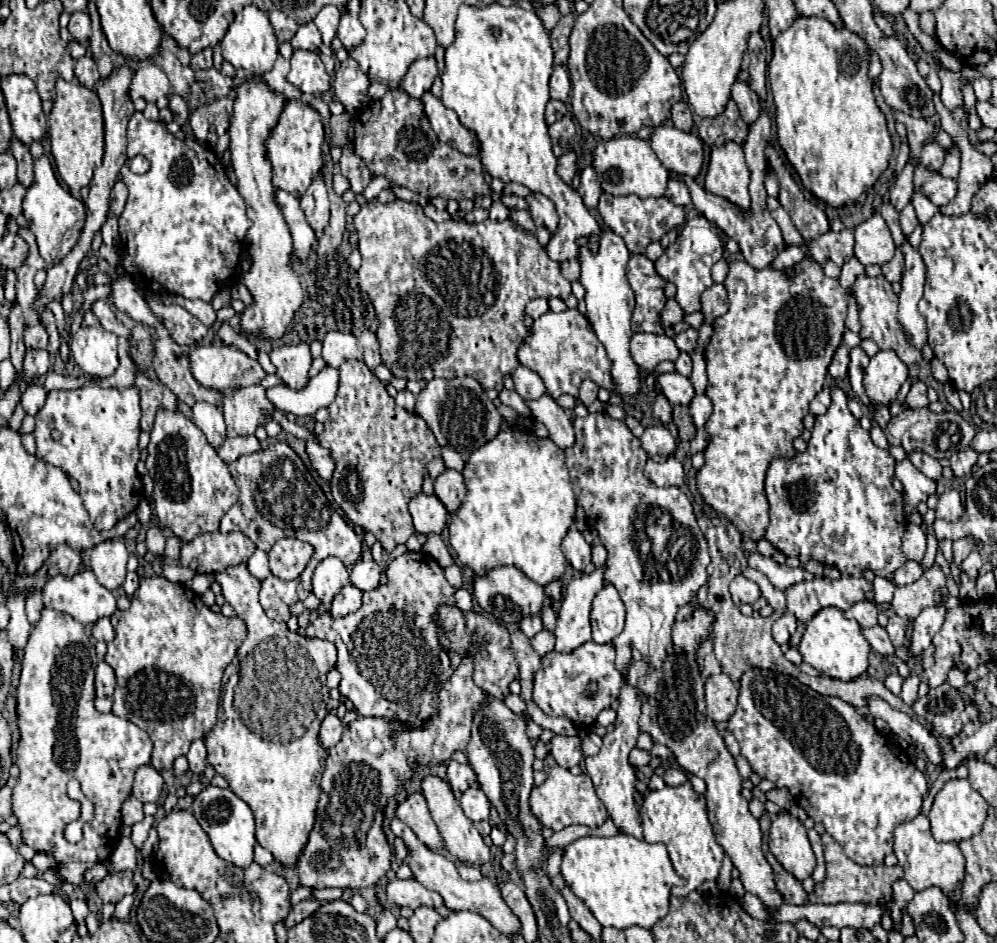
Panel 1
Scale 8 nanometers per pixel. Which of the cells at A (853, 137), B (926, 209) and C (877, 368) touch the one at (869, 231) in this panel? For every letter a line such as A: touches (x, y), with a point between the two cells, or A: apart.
A: apart
B: apart
C: apart

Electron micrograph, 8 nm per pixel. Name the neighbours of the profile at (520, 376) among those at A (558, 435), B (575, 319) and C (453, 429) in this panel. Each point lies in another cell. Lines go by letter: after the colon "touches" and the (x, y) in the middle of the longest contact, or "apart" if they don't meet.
A: touches (537, 398)
B: touches (537, 375)
C: apart

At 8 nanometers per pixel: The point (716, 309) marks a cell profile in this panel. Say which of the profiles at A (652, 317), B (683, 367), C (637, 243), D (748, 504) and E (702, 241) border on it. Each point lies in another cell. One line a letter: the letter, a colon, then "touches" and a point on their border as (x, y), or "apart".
A: apart
B: apart
C: apart
D: touches (727, 301)
E: touches (701, 294)

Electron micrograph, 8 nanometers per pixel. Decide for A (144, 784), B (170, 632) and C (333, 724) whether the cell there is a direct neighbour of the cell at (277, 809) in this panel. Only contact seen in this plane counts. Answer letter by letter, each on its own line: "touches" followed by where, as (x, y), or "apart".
A: apart
B: touches (246, 629)
C: touches (318, 733)

